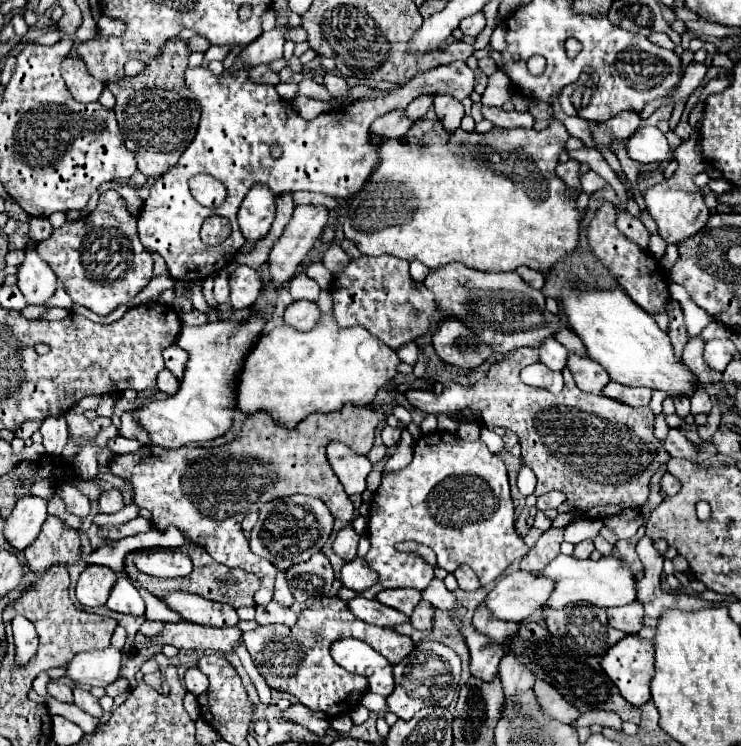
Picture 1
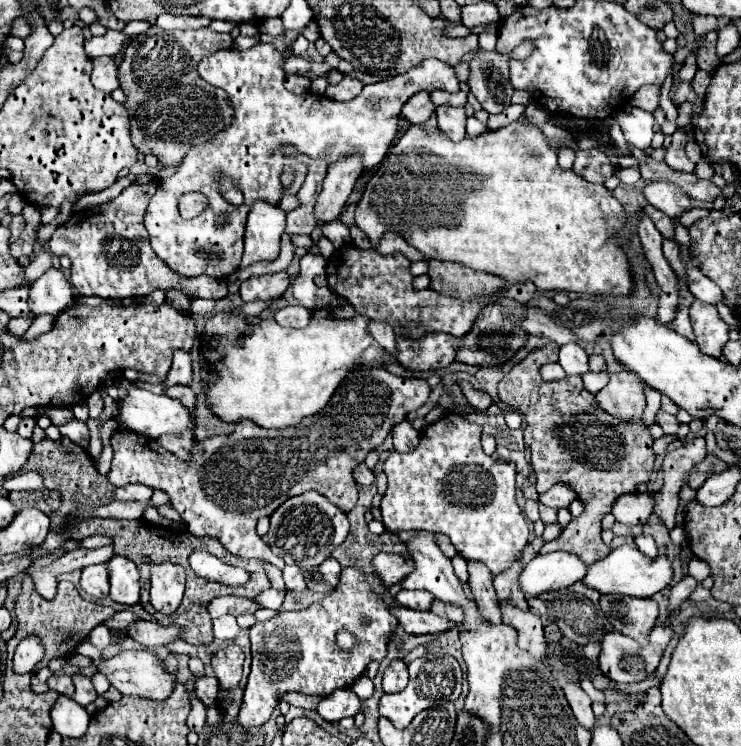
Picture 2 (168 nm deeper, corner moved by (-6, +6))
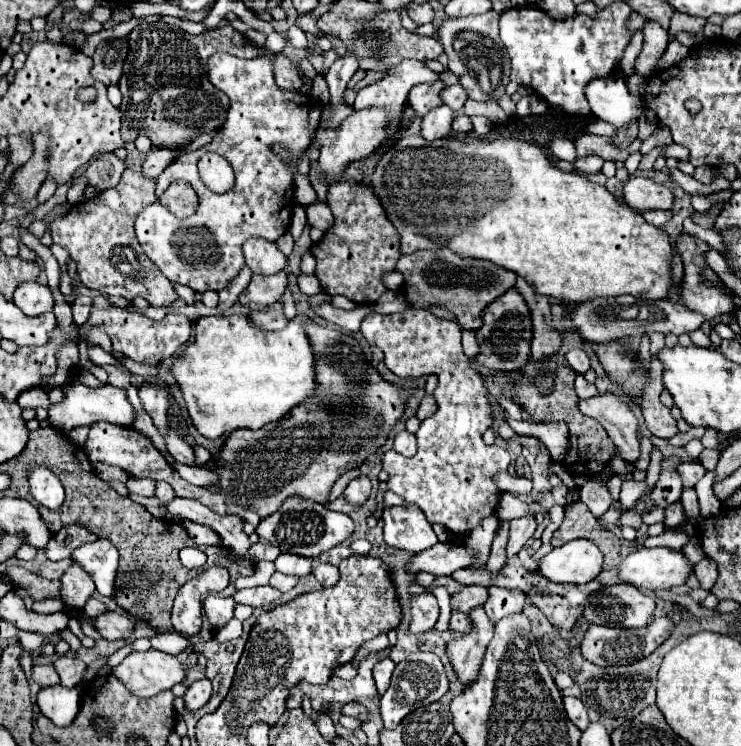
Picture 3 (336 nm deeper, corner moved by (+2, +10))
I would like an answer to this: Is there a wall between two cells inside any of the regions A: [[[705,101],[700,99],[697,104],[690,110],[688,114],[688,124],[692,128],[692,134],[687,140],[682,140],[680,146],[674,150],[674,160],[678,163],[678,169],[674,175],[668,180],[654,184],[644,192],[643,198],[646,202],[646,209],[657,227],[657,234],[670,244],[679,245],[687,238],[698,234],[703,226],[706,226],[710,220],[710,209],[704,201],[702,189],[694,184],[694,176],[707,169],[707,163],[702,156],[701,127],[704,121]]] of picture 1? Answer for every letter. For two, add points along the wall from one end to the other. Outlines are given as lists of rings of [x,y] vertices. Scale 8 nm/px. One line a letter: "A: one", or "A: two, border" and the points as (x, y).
A: one

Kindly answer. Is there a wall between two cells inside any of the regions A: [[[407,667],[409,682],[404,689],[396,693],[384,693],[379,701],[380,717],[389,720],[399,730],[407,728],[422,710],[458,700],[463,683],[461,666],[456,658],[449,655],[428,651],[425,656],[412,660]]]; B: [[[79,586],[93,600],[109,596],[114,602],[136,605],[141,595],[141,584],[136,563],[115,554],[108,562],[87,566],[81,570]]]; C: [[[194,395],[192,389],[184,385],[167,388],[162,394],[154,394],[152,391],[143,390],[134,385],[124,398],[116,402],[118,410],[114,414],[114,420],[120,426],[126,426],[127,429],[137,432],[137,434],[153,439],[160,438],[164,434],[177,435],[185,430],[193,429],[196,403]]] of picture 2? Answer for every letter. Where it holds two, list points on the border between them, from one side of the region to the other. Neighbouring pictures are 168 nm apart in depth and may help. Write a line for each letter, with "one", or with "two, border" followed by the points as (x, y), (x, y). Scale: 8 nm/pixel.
A: one
B: two, border (105, 563), (108, 579), (109, 595)
C: two, border (165, 391), (168, 395), (177, 399), (192, 414)

